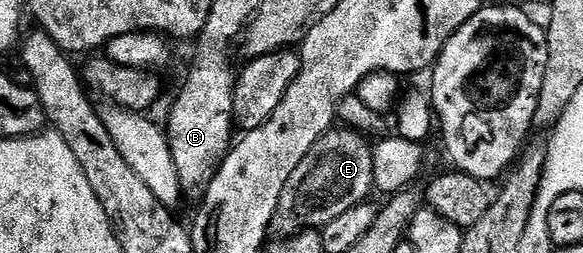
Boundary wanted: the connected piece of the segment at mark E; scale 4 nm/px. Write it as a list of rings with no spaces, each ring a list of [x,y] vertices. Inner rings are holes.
[[[332,129],[309,149],[305,161],[293,169],[293,177],[277,201],[277,213],[271,231],[279,237],[299,235],[302,231],[322,229],[333,217],[341,217],[345,209],[368,202],[375,187],[375,152],[372,144],[358,131]]]

